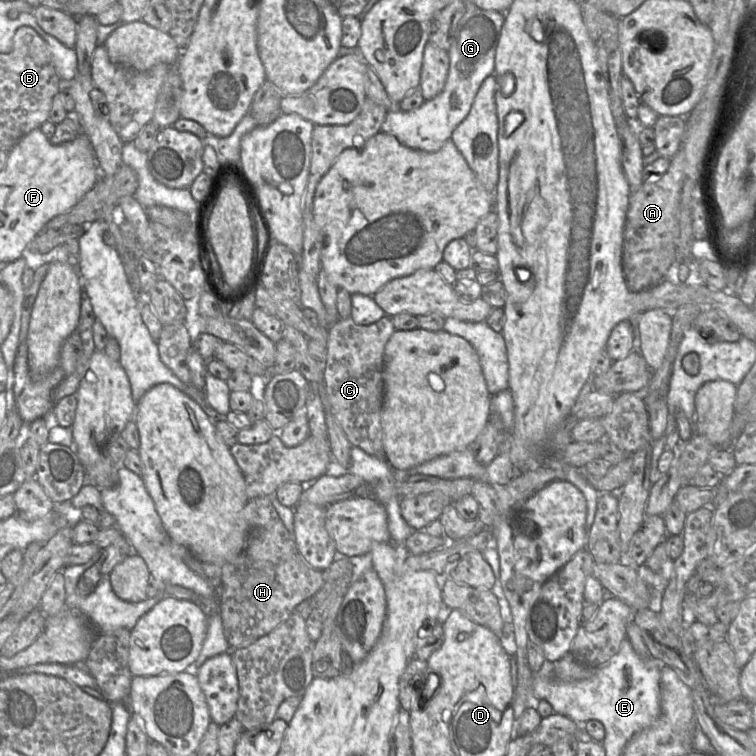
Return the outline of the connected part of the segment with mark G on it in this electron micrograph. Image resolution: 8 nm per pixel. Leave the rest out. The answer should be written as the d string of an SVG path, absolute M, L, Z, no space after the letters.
M468 5L468 9L450 37L450 48L447 51L449 57L449 69L442 91L433 99L424 101L423 104L415 110L404 112L397 107L387 111L381 126L381 131L394 136L406 147L428 153L438 151L445 141L451 138L454 129L468 115L482 82L486 77L494 74L495 52L503 23L504 13L484 10L474 5Z

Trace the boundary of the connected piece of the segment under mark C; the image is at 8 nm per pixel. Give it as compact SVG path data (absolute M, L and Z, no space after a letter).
M385 315L369 325L358 325L351 317L338 319L328 329L324 385L332 413L351 446L380 460L385 459L381 409L383 405L383 367L385 346L395 331L392 316Z

